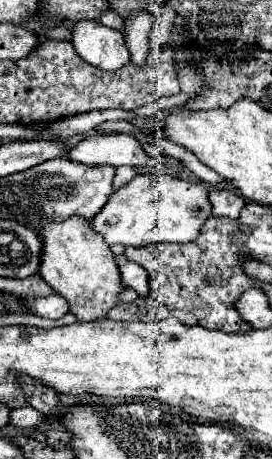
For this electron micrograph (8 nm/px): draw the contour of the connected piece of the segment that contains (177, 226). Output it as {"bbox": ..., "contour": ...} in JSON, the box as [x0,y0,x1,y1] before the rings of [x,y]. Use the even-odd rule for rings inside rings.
{"bbox":[91,173,211,247],"contour":[[[141,173],[109,197],[105,207],[93,217],[91,229],[109,245],[121,243],[127,247],[143,247],[151,243],[195,241],[201,227],[211,217],[211,201],[207,195],[209,191],[203,183],[191,183],[173,175]]]}

